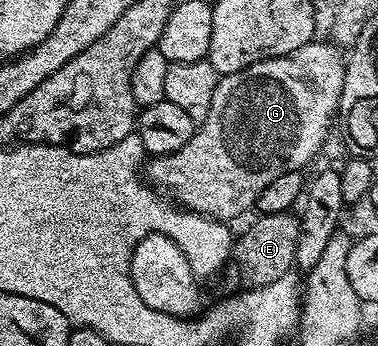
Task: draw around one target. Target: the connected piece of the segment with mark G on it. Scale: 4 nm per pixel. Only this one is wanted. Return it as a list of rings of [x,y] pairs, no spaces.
[[[312,40],[308,44],[296,48],[290,54],[281,54],[279,58],[265,58],[240,72],[221,75],[216,84],[216,92],[212,92],[212,108],[208,108],[208,116],[204,121],[197,123],[192,140],[188,140],[188,144],[184,144],[184,148],[180,148],[178,152],[160,154],[151,157],[145,163],[144,177],[147,183],[159,191],[165,192],[177,205],[187,210],[195,210],[197,214],[206,214],[210,218],[231,220],[230,218],[240,217],[249,206],[251,209],[257,203],[260,192],[264,192],[264,188],[268,188],[268,184],[272,184],[272,180],[276,180],[276,176],[280,176],[283,172],[306,168],[306,165],[321,152],[322,145],[325,144],[326,137],[330,134],[330,125],[333,122],[335,125],[338,101],[342,95],[346,76],[346,64],[343,55],[338,55],[341,53],[329,41],[326,41],[327,43],[318,41]]]

